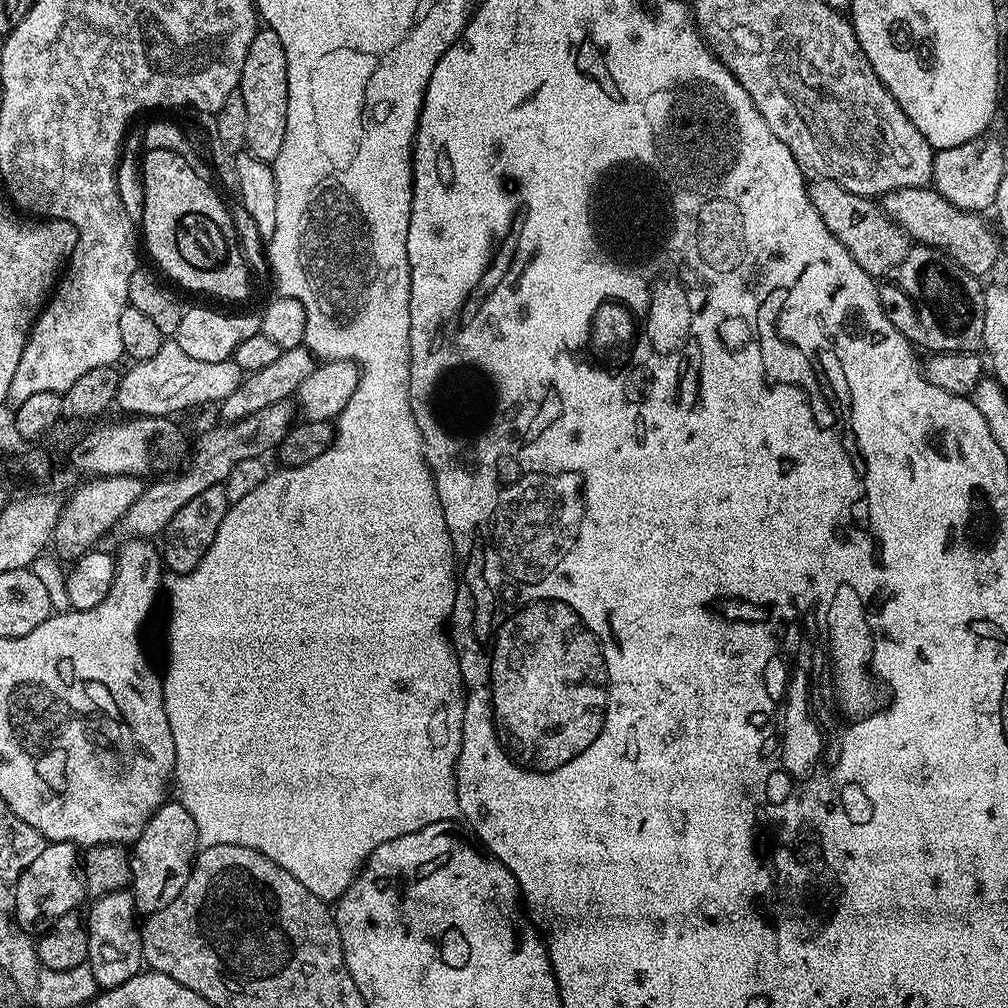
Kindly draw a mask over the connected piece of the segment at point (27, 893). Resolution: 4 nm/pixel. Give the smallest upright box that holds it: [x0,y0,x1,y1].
[14,842,86,934]

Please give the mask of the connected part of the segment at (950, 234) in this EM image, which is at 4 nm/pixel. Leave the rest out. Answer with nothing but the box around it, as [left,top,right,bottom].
[882,186,1001,278]

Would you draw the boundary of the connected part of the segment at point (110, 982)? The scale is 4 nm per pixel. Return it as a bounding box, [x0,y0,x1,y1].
[86,890,145,989]

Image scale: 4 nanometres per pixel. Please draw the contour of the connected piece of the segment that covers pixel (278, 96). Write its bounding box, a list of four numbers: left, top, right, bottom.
[238,27,288,162]

